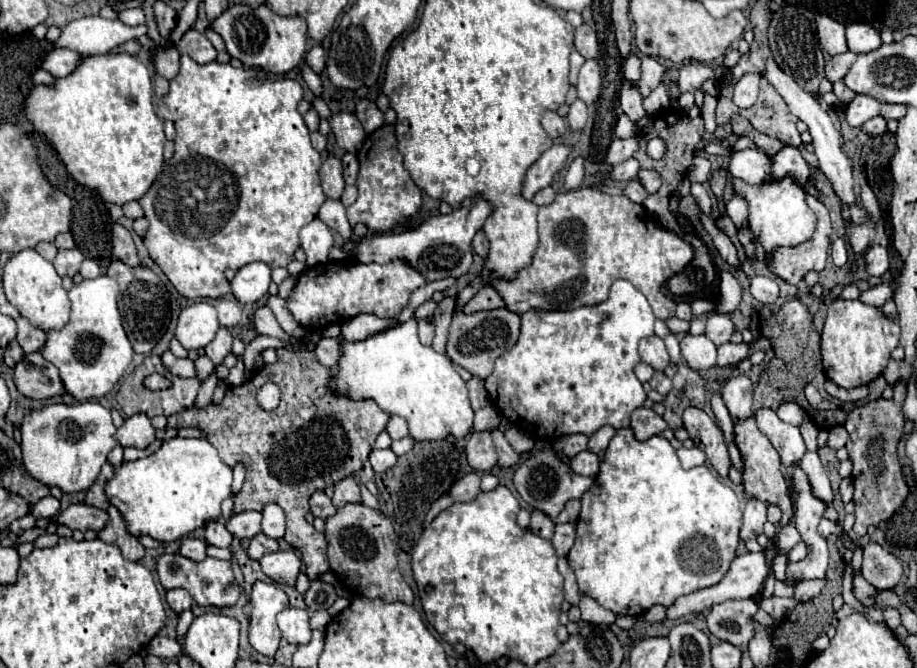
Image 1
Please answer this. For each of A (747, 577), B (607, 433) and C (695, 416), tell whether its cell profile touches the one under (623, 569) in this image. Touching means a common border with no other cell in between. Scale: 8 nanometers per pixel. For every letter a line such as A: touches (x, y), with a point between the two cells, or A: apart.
A: touches (706, 587)
B: touches (611, 440)
C: touches (715, 472)

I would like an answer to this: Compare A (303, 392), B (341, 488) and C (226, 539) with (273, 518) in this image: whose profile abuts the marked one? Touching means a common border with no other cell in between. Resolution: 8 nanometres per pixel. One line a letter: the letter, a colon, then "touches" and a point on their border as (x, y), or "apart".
A: touches (282, 510)
B: apart
C: apart

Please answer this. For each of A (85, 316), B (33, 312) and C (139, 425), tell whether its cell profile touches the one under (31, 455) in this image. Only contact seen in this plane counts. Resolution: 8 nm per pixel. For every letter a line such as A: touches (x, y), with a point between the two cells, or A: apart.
A: touches (89, 399)
B: apart
C: touches (114, 437)

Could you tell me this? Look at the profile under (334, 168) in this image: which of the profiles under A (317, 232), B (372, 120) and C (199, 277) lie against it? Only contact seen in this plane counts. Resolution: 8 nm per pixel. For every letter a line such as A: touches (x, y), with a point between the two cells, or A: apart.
A: apart
B: apart
C: touches (319, 180)

